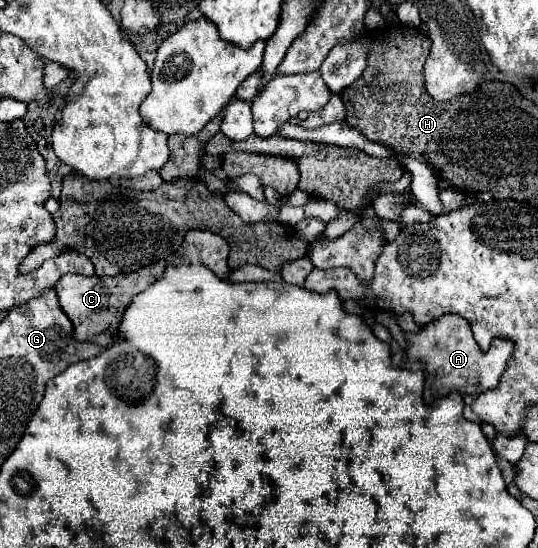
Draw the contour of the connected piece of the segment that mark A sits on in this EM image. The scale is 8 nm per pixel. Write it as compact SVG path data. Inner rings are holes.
M445 314L437 322L427 324L417 334L407 334L407 360L423 360L427 364L427 382L425 382L425 402L431 404L433 400L447 396L451 390L457 390L459 394L471 394L477 396L481 392L497 388L497 382L501 380L501 374L507 370L509 358L513 358L515 344L507 338L493 338L489 350L481 350L481 346L475 342L471 326L465 318L457 314ZM431 386L431 396L429 396Z

